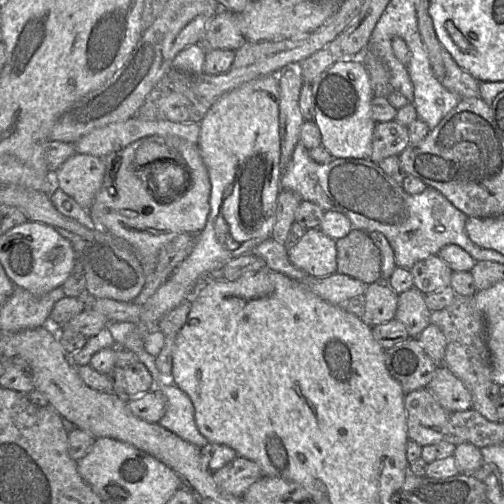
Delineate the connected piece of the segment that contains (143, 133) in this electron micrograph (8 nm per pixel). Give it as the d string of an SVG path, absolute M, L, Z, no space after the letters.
M138 117L130 118L126 121L111 123L106 126L94 129L87 135L74 143L76 152L91 154L98 157L106 157L130 145L131 143L151 136L176 136L198 145L200 139L201 126L196 122L174 122L168 120L142 120Z

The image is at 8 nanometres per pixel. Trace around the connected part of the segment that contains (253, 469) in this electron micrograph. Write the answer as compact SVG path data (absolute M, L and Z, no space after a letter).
M239 456L213 472L216 485L221 490L238 497L242 497L245 491L262 476L262 471L255 462Z

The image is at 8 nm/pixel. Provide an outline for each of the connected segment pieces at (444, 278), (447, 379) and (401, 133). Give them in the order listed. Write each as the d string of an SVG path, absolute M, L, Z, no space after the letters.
M438 255L420 260L410 269L414 287L424 294L449 287L453 270Z
M443 365L438 366L427 388L438 403L448 411L465 411L472 408L470 391Z
M395 120L377 122L373 131L370 160L379 163L389 156L399 155L409 144L407 126Z

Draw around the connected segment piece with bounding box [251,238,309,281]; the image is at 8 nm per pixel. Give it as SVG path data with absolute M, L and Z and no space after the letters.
M269 238L258 244L251 253L261 257L265 261L267 269L282 273L296 281L302 281L309 276L290 262L287 246L277 242L273 238Z

